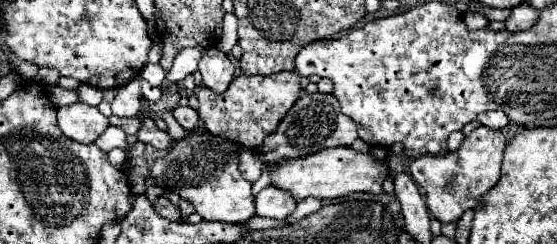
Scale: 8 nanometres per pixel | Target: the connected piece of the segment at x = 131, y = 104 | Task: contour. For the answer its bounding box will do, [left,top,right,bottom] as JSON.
[111,77,141,117]

